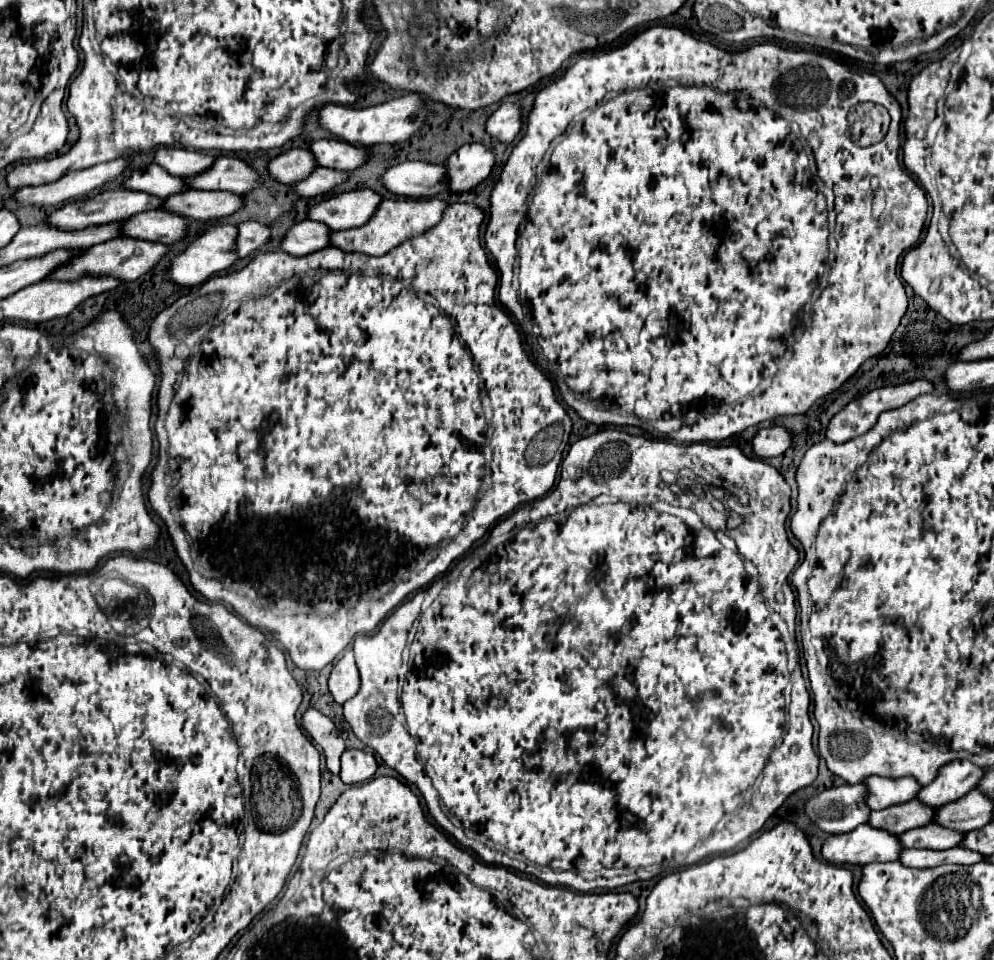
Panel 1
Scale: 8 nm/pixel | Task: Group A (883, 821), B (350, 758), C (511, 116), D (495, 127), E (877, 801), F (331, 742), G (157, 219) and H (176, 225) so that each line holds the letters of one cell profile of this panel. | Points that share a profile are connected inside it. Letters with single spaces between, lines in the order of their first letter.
A
B
C D
E
F
G H

